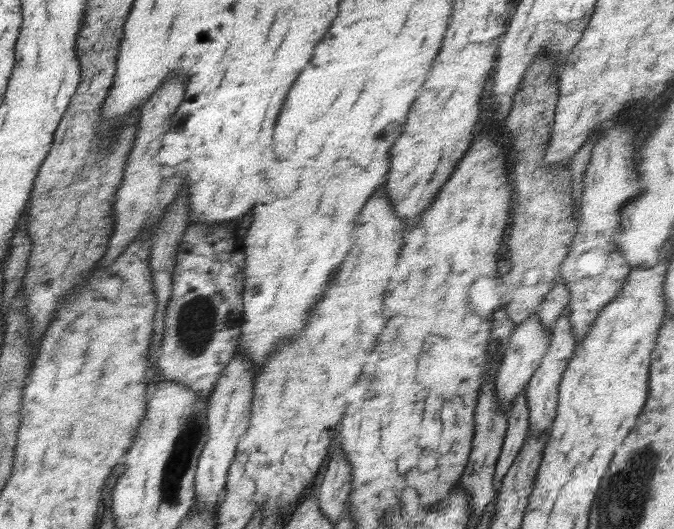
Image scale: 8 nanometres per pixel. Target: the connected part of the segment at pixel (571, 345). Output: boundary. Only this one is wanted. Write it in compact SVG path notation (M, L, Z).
M569 310L563 312L560 318L555 320L554 326L551 328L550 346L538 365L536 372L529 378L526 386L526 398L528 410L530 411L530 427L528 427L529 436L544 436L548 434L552 422L555 421L558 412L559 386L563 380L563 374L570 364L571 358L578 348L577 336L573 330L572 318L568 316Z

